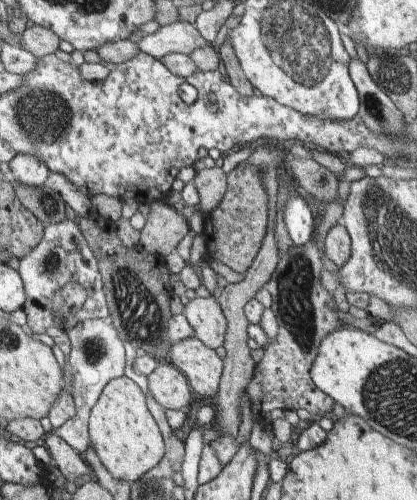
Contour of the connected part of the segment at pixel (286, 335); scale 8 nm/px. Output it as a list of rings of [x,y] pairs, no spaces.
[[[315,235],[306,245],[290,245],[290,249],[286,253],[279,255],[276,269],[274,269],[268,284],[265,285],[272,296],[271,311],[278,321],[278,335],[265,348],[262,361],[255,365],[246,392],[250,399],[250,415],[253,417],[253,424],[262,423],[268,431],[270,431],[271,421],[267,417],[270,417],[271,411],[278,411],[279,408],[296,412],[301,408],[310,413],[312,417],[318,418],[326,417],[326,415],[328,417],[330,413],[333,413],[335,402],[326,393],[318,390],[310,378],[310,369],[318,355],[322,339],[340,327],[337,307],[332,303],[333,295],[326,291],[320,282],[324,267],[317,239],[318,237]]]

